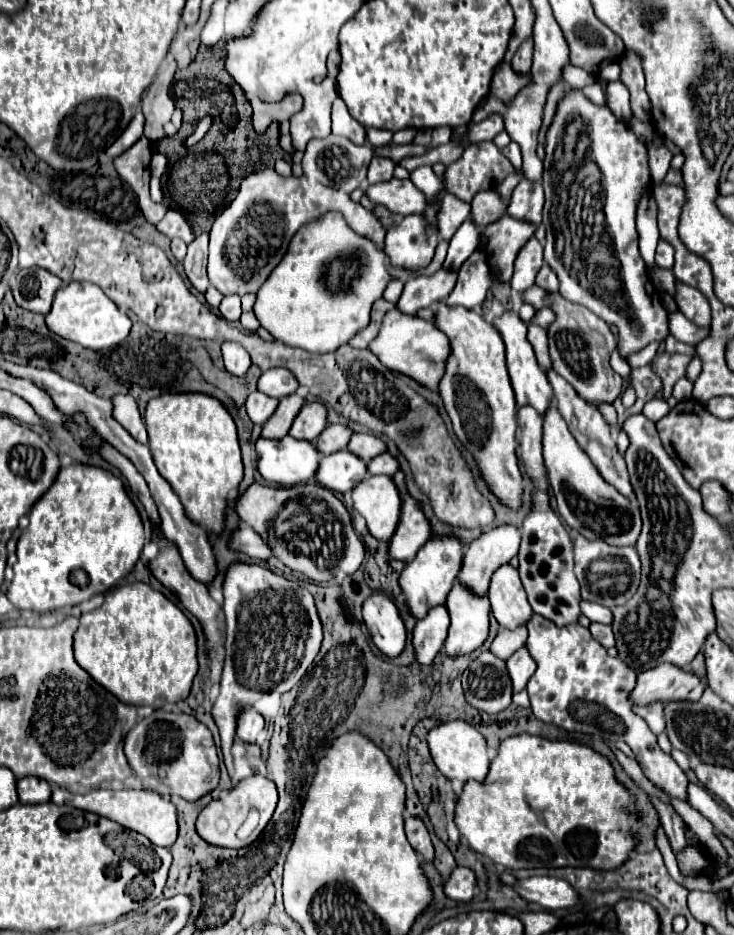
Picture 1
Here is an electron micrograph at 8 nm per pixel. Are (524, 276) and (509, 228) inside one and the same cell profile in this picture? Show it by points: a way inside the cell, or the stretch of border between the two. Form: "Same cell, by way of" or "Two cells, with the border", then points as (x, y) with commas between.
Two cells, with the border (510, 283), (514, 272), (514, 262), (521, 247), (523, 247), (524, 242), (528, 241), (528, 238), (534, 237)

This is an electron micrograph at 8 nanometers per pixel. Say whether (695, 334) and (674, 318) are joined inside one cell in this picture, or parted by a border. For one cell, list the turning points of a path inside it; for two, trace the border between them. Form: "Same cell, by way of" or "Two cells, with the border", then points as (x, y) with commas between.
Same cell, by way of (682, 331)

